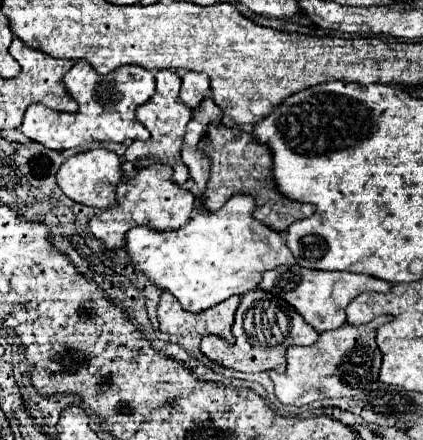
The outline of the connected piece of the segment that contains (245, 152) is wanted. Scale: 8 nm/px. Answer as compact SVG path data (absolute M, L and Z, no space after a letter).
M210 124L208 134L204 136L204 140L200 144L200 150L204 150L212 162L208 190L204 194L206 210L218 210L230 196L234 196L238 192L246 192L256 198L254 218L262 220L276 232L286 230L292 222L296 222L300 218L308 218L314 212L314 204L302 204L302 202L290 200L278 192L274 176L272 176L272 154L270 154L272 150L268 144L260 144L254 138L254 134L238 130L238 128L228 128L224 124L220 124L220 126Z

